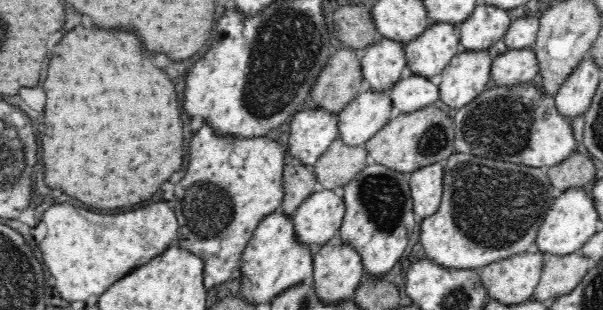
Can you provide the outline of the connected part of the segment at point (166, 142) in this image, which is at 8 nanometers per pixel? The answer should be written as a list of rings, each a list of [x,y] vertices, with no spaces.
[[[74,27],[70,33],[64,35],[64,39],[54,47],[46,79],[44,79],[44,91],[46,91],[46,107],[44,107],[44,131],[42,131],[42,161],[44,161],[44,181],[52,189],[62,189],[70,197],[76,197],[78,201],[96,207],[96,209],[118,209],[118,207],[130,207],[142,201],[148,201],[164,181],[172,173],[176,173],[182,167],[182,135],[184,135],[184,123],[180,119],[180,107],[174,93],[174,85],[170,83],[168,75],[164,75],[160,69],[152,65],[154,57],[150,57],[140,39],[134,33],[126,31],[106,31],[106,29],[86,29],[86,27]]]

